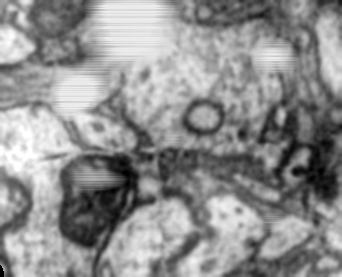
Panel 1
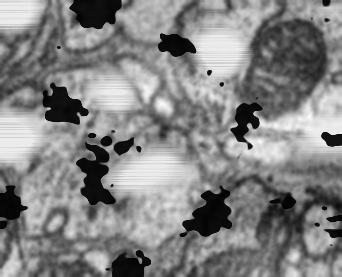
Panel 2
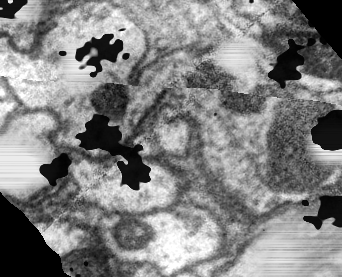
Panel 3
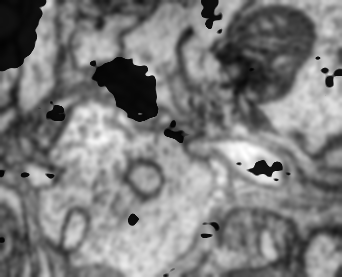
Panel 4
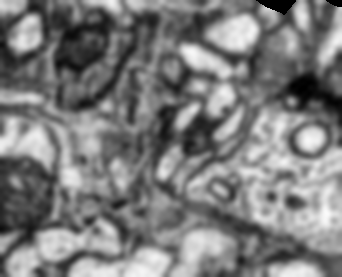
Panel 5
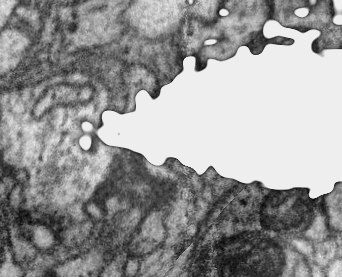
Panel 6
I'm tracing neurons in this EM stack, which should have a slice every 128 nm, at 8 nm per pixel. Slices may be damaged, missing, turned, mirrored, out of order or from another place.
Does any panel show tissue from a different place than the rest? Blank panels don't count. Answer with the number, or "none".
none

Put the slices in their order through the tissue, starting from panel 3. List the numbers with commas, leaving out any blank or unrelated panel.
3, 1, 4, 2, 6, 5

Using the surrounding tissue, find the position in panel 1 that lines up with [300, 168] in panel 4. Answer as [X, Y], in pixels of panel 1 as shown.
[46, 126]

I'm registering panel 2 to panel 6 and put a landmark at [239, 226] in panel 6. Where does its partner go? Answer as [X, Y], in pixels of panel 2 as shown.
[225, 247]

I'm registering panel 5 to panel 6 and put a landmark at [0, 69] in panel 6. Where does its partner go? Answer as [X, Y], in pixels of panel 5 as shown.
[317, 257]

